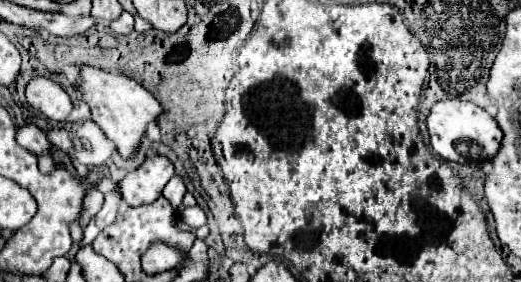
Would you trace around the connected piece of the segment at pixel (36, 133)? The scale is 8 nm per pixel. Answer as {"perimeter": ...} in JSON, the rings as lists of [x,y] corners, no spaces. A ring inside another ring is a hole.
{"perimeter":[[[33,123],[17,129],[17,141],[35,155],[47,155],[51,151],[51,143],[47,141],[45,133]]]}

